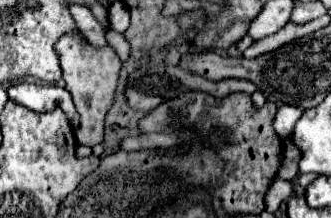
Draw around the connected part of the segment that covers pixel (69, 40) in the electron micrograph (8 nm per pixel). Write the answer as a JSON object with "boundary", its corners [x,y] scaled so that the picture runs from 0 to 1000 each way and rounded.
{"boundary":[[[190,161],[166,216],[178,234],[178,280],[190,307],[190,372],[196,408],[215,427],[221,472],[233,491],[233,518],[245,528],[245,573],[227,601],[227,628],[245,665],[293,665],[311,656],[311,573],[317,573],[317,528],[329,518],[335,482],[347,472],[347,408],[360,381],[360,326],[366,326],[366,280],[353,243],[323,206],[323,216],[281,216],[269,197],[245,197],[245,161]]]}

